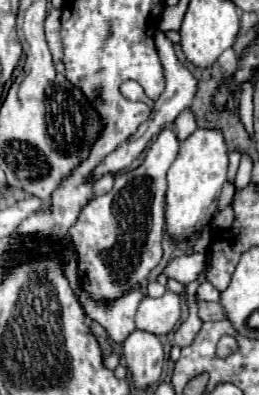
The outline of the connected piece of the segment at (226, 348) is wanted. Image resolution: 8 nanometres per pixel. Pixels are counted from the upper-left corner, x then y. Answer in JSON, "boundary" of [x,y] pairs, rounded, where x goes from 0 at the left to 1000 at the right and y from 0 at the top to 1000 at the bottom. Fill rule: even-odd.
{"boundary":[[[853,853],[846,873],[838,873],[838,904],[876,904],[892,894],[907,894],[923,884],[915,858],[907,853]]]}

